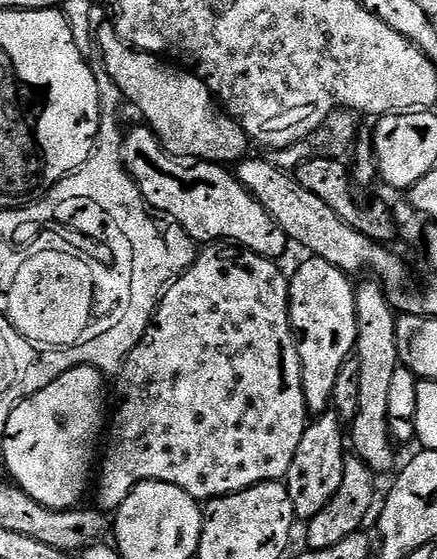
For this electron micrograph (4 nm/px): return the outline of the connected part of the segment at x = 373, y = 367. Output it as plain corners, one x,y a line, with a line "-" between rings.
374,280
358,283
355,286
355,307
357,308
357,340
355,341
354,357
359,358
359,395
355,398
355,419
349,422
349,442
355,445
353,454
367,463
371,471
382,476
395,462
395,450
391,429
389,428
389,387
393,380
393,372
399,367
397,352
397,317
396,311
387,298
383,287

